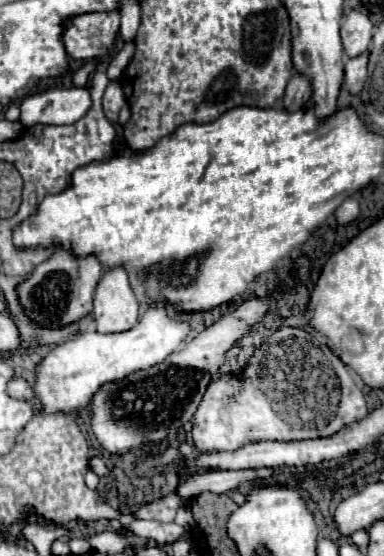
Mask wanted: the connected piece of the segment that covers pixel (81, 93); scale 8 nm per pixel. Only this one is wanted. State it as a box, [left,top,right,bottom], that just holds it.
[21,88,91,124]

